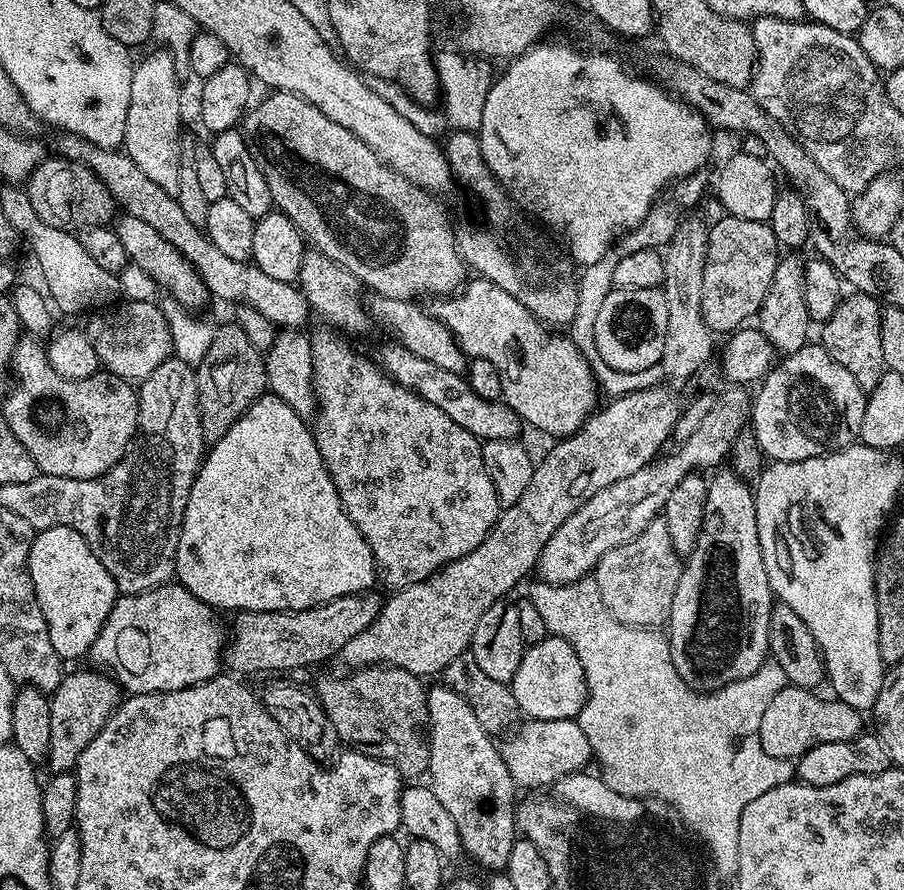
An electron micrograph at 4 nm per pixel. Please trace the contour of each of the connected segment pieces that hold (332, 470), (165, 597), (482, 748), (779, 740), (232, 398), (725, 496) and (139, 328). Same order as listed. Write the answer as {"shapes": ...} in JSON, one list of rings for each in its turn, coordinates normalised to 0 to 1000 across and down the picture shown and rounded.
{"shapes":[[[[354,373],[351,378],[344,379],[345,406],[347,407],[347,438],[350,439],[350,465],[347,469],[347,489],[350,500],[356,510],[356,519],[374,551],[374,560],[381,570],[381,576],[396,591],[400,604],[412,619],[412,626],[416,633],[416,646],[419,655],[426,656],[429,663],[441,663],[449,658],[458,658],[462,654],[476,651],[480,644],[492,638],[498,631],[520,622],[539,604],[544,592],[549,590],[549,584],[554,578],[553,561],[546,551],[546,542],[538,528],[538,519],[533,515],[533,497],[520,483],[511,483],[507,474],[502,474],[485,456],[476,456],[462,443],[446,436],[440,429],[436,429],[428,422],[415,403],[402,400],[398,396],[393,396],[383,383],[376,378],[371,378],[367,373]]],[[[198,654],[147,670],[129,669],[108,717],[104,717],[100,742],[107,752],[123,756],[138,779],[148,782],[222,769],[246,755],[250,701],[243,698],[243,692],[242,687],[215,672]]],[[[483,767],[483,773],[475,772],[473,780],[473,837],[476,838],[476,856],[473,857],[472,875],[478,890],[493,906],[493,915],[502,919],[502,928],[507,928],[510,954],[527,971],[541,975],[541,981],[549,982],[561,976],[564,957],[573,943],[571,929],[571,906],[573,885],[560,863],[560,856],[553,849],[550,833],[541,827],[529,807],[524,807],[524,798],[515,793],[515,784],[498,775],[494,769]]],[[[868,770],[856,780],[856,785],[847,793],[840,817],[840,834],[845,846],[854,852],[881,854],[888,849],[900,836],[914,834],[939,834],[955,824],[955,803],[947,796],[937,793],[924,784],[907,784],[897,774]]],[[[260,362],[248,364],[236,372],[232,393],[228,393],[228,402],[216,410],[215,417],[223,488],[230,497],[246,493],[250,483],[254,483],[254,479],[259,479],[259,474],[272,465],[277,455],[296,440],[292,400]]],[[[809,528],[799,529],[793,529],[791,531],[793,535],[790,537],[787,536],[783,539],[781,578],[777,582],[777,600],[772,604],[772,613],[768,613],[768,618],[756,630],[752,639],[752,648],[750,649],[750,663],[746,663],[746,676],[741,681],[741,690],[739,691],[737,702],[737,718],[743,731],[746,753],[750,753],[750,757],[754,762],[754,766],[759,766],[759,771],[763,771],[769,778],[775,780],[792,778],[795,773],[802,773],[808,766],[812,766],[813,764],[830,762],[830,757],[834,757],[834,753],[838,753],[838,748],[843,748],[852,737],[850,731],[850,713],[852,712],[852,690],[854,689],[856,678],[856,666],[847,645],[847,636],[843,627],[843,613],[838,609],[836,558],[833,549],[830,547],[829,540],[824,536],[816,535]]],[[[148,337],[134,343],[101,354],[93,372],[116,417],[143,429],[158,429],[191,399],[190,376],[176,340]]]]}

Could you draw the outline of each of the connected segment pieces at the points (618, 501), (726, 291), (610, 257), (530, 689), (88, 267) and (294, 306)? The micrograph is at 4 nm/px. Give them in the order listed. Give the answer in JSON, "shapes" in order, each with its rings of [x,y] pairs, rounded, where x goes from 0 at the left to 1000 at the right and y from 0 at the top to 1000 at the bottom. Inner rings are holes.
{"shapes":[[[[805,434],[802,437],[801,442],[792,445],[790,456],[785,456],[785,465],[781,465],[777,479],[772,479],[761,494],[753,496],[749,508],[731,511],[705,531],[670,546],[631,582],[626,582],[622,591],[617,591],[601,615],[593,637],[601,655],[633,656],[647,651],[670,621],[699,608],[719,585],[729,581],[742,552],[757,536],[765,530],[779,530],[781,526],[791,527],[800,516],[802,518],[806,513],[810,498],[821,488],[830,470],[830,440],[823,434]]],[[[804,240],[783,257],[783,280],[781,281],[780,303],[777,307],[777,353],[789,374],[809,375],[815,369],[826,365],[827,360],[837,354],[847,335],[847,326],[852,326],[852,317],[856,312],[856,303],[861,291],[861,275],[856,267],[856,258],[843,247],[826,247]]],[[[791,145],[787,155],[784,182],[768,194],[760,197],[759,200],[748,202],[747,206],[739,208],[721,229],[720,236],[717,237],[715,245],[705,256],[690,262],[680,274],[675,276],[675,281],[670,281],[670,285],[666,285],[666,290],[662,290],[662,294],[649,298],[643,304],[646,307],[639,310],[639,348],[631,365],[631,381],[639,389],[642,397],[650,401],[650,407],[656,415],[668,413],[668,408],[657,384],[657,361],[662,358],[662,347],[666,345],[669,328],[676,328],[678,325],[679,302],[684,299],[684,294],[688,294],[688,290],[692,290],[692,285],[701,285],[718,276],[725,276],[730,281],[737,280],[746,267],[748,255],[751,254],[756,244],[754,229],[770,230],[779,216],[784,222],[789,221],[794,209],[794,197],[798,196],[803,183],[812,178],[812,173],[819,170],[822,170],[822,152],[820,149]]],[[[610,712],[600,721],[581,727],[573,757],[569,757],[564,772],[576,801],[591,809],[640,806],[644,793],[650,788],[650,767],[639,735],[635,735],[621,715]]],[[[38,245],[21,264],[25,273],[27,270],[31,273],[31,279],[35,282],[41,299],[44,300],[44,310],[50,319],[48,322],[63,347],[66,345],[71,351],[97,353],[123,343],[125,340],[123,337],[134,331],[129,307],[113,303],[113,299],[108,299],[108,294],[100,290],[100,284],[96,283],[95,276],[91,276],[85,262],[70,261],[67,256],[46,249],[46,245]]],[[[66,151],[62,157],[62,166],[67,176],[95,185],[122,213],[122,218],[128,224],[129,230],[140,242],[154,245],[156,249],[163,249],[169,258],[179,263],[179,267],[189,276],[195,278],[201,287],[209,292],[223,317],[230,322],[231,329],[243,337],[265,337],[267,343],[285,348],[293,357],[310,371],[332,371],[336,363],[343,360],[343,347],[336,329],[327,319],[308,317],[299,312],[292,304],[285,303],[285,299],[278,294],[250,290],[241,276],[231,272],[222,253],[210,249],[201,231],[197,231],[194,220],[184,218],[179,209],[175,209],[148,187],[148,182],[136,169],[127,166],[110,166],[88,153]]]]}

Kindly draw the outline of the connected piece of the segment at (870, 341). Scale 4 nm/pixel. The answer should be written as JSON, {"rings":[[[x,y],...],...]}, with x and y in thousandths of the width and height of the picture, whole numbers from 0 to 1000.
{"rings":[[[938,330],[930,336],[929,343],[918,353],[918,357],[910,361],[905,379],[908,391],[933,411],[949,429],[949,434],[959,437],[971,429],[978,408],[976,389],[973,388],[973,353],[976,342],[968,333],[955,330]]]}

